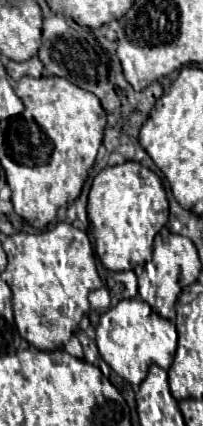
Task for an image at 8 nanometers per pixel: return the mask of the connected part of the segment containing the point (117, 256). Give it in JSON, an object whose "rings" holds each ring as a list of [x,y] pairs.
{"rings":[[[138,162],[104,168],[92,182],[88,220],[94,228],[94,248],[108,270],[132,270],[148,262],[152,258],[154,236],[168,222],[168,198],[162,180]]]}

